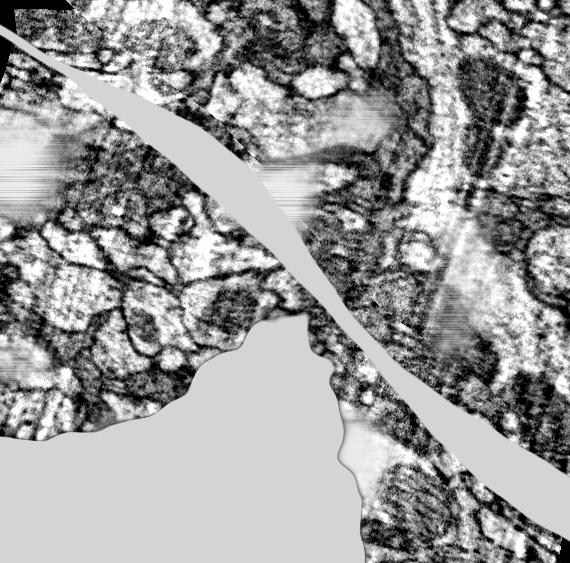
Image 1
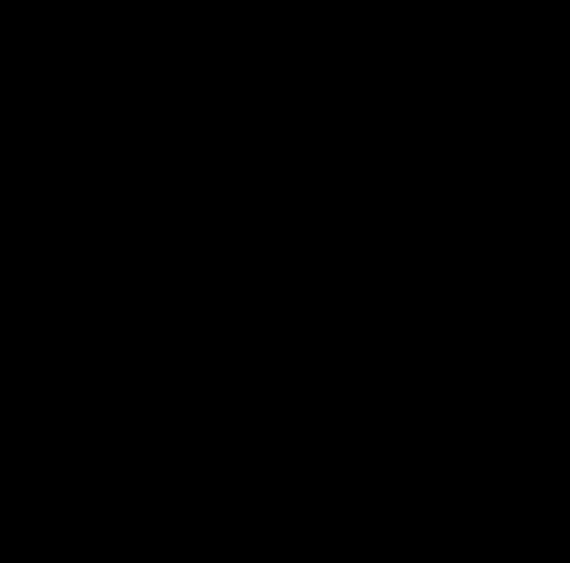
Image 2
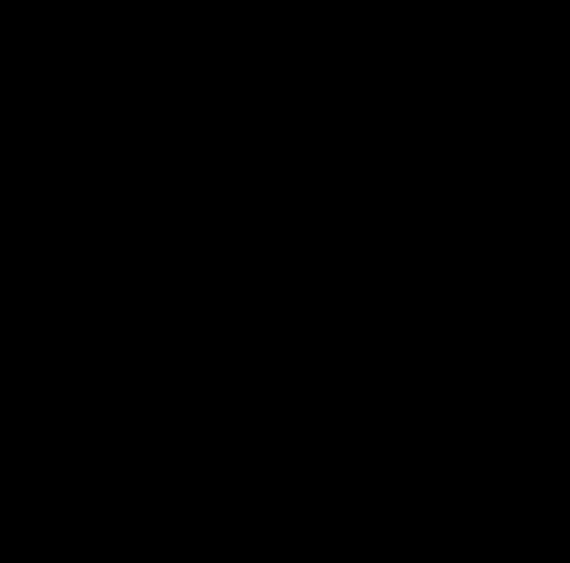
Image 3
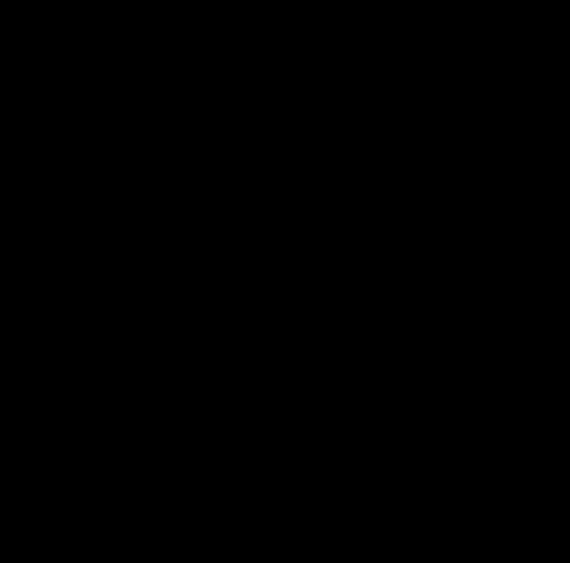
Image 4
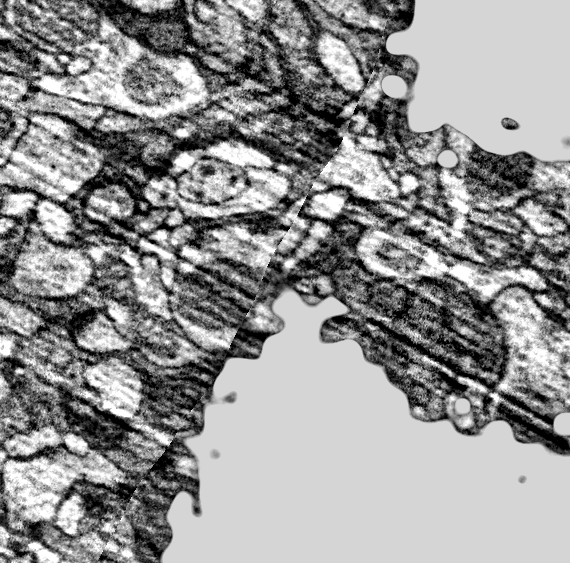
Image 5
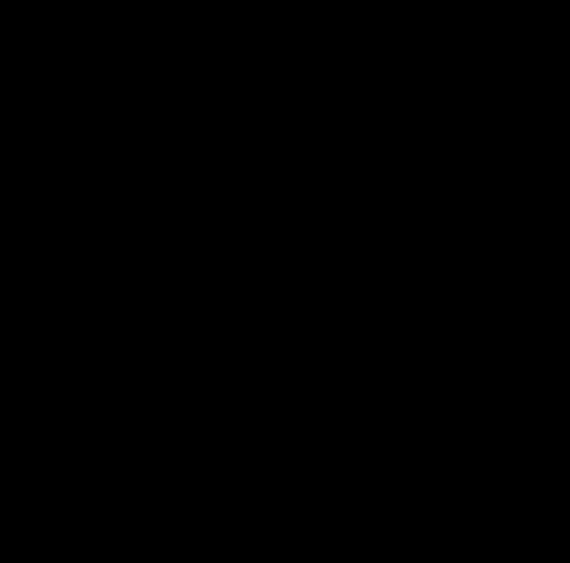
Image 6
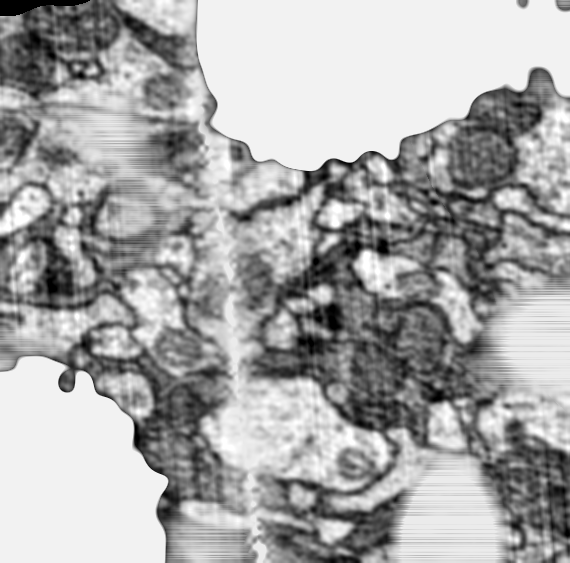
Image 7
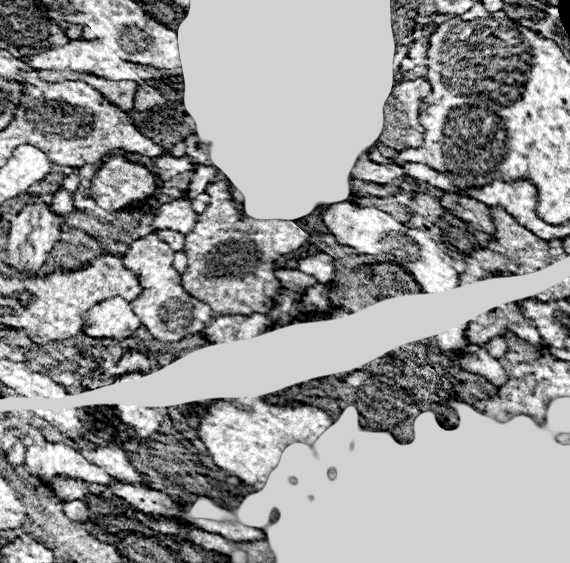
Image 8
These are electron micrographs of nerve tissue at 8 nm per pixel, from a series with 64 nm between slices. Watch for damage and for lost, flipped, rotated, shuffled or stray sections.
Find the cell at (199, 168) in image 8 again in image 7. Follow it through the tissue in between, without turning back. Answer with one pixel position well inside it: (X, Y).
(202, 220)

